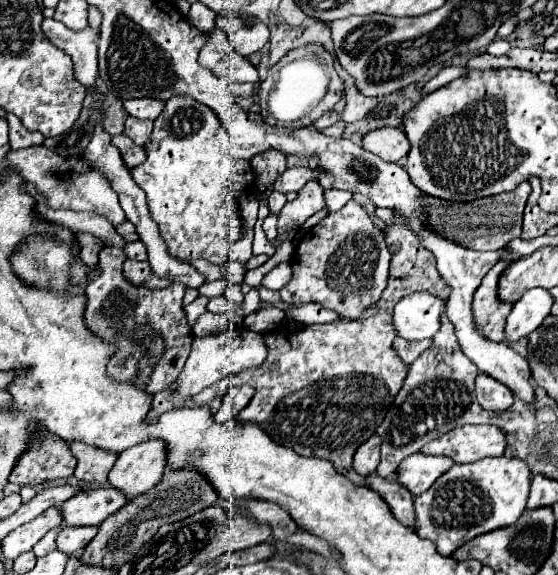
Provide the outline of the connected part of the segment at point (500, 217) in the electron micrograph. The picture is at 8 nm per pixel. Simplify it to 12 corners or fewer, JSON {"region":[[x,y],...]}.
{"region":[[530,184],[452,204],[428,196],[440,236],[500,250],[522,232]]}

